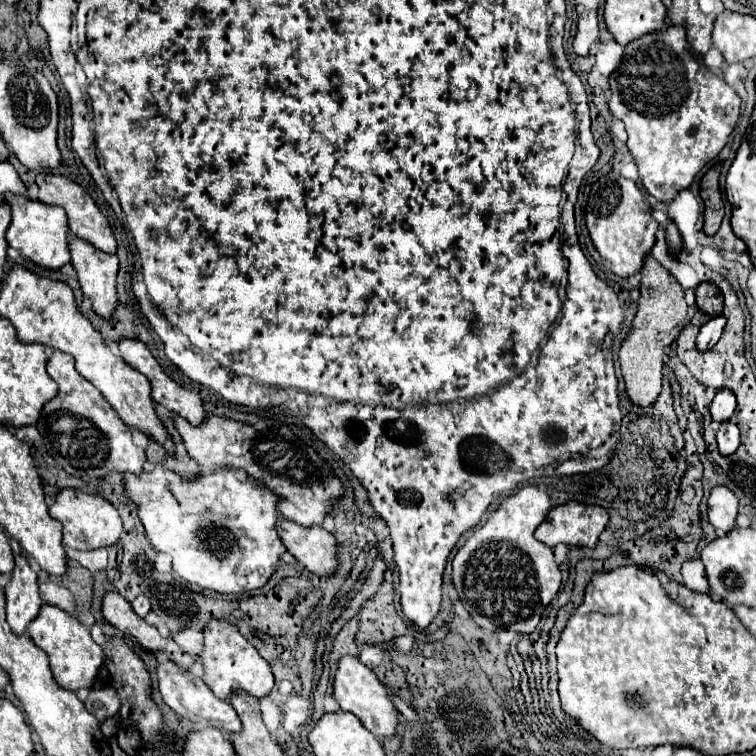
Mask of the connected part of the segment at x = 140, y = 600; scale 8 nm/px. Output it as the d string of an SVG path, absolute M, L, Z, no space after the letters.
M137 596L137 598L131 602L131 606L133 606L135 614L141 616L141 618L145 618L147 612L151 610L151 604L149 604L149 598L147 598L147 596Z

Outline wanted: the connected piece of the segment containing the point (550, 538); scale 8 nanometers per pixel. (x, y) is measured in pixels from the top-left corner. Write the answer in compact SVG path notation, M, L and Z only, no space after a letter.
M567 502L549 512L547 520L535 530L535 538L555 548L557 544L573 548L595 548L599 534L607 528L609 516L601 506Z

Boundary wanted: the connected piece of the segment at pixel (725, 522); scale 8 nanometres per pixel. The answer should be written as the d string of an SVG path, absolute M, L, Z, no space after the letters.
M715 486L709 496L709 522L719 532L731 532L735 528L735 518L739 510L737 496L723 486Z

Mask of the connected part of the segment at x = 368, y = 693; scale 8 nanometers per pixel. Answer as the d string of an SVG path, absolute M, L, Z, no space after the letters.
M343 656L335 674L333 682L333 696L339 702L339 706L351 714L355 714L367 730L371 730L379 738L391 738L397 734L399 726L399 712L393 704L391 692L379 678L369 670L365 664L361 664L355 656Z

